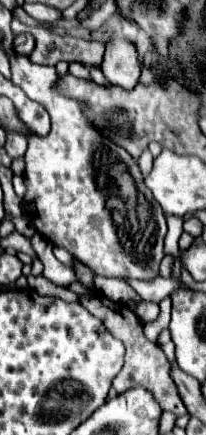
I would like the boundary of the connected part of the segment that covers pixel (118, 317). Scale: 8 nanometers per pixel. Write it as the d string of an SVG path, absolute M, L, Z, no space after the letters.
M76 262L76 264L74 264L74 270L76 270L80 282L92 290L90 296L82 296L82 298L80 298L80 304L82 304L90 314L94 314L94 316L106 326L106 330L110 330L110 334L112 334L114 338L118 338L118 340L126 346L124 366L122 366L122 370L118 372L118 376L112 380L112 386L116 388L116 392L130 390L130 386L142 384L142 386L146 386L148 390L154 390L154 394L156 394L158 404L162 406L162 410L170 410L170 412L174 412L176 416L186 414L186 406L184 406L184 402L182 402L182 398L180 398L180 394L178 394L178 388L174 386L174 380L170 378L170 362L168 362L166 354L162 352L162 348L160 348L156 342L150 342L150 340L144 336L144 332L142 332L142 322L134 316L134 312L132 312L126 304L112 302L112 300L108 300L106 296L100 296L100 294L94 292L94 284L92 284L94 272L92 272L86 264Z

